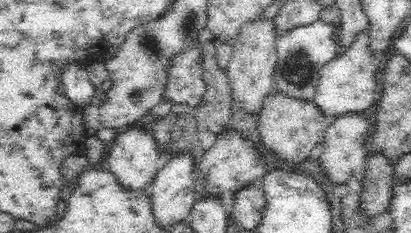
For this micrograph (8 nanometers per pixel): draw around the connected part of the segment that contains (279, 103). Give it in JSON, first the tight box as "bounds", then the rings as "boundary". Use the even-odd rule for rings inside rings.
{"bounds":[259,88,330,163],"boundary":[[[274,88],[263,98],[259,109],[259,130],[269,148],[279,154],[279,159],[299,163],[316,154],[322,146],[330,117],[312,98],[293,96],[281,88]]]}

